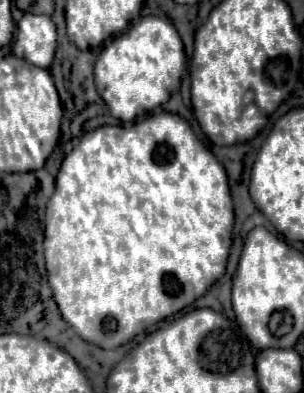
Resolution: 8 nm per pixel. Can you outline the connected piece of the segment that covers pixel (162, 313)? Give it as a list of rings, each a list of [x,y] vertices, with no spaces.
[[[161,112],[147,116],[144,120],[126,122],[121,125],[105,125],[87,132],[81,142],[65,156],[61,170],[57,174],[57,188],[47,204],[47,222],[45,222],[45,260],[47,260],[47,274],[49,286],[53,290],[53,298],[59,306],[61,316],[65,322],[85,340],[97,344],[105,350],[119,348],[141,334],[147,326],[183,310],[185,306],[193,304],[201,298],[209,286],[225,274],[227,256],[231,248],[233,236],[233,204],[227,186],[227,174],[223,164],[213,156],[209,148],[195,136],[189,122],[183,120],[179,114]]]

